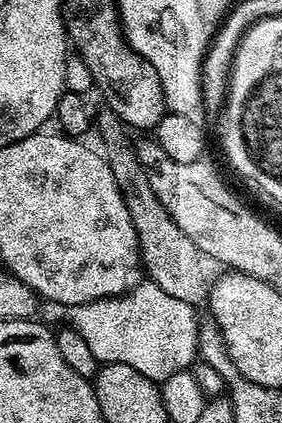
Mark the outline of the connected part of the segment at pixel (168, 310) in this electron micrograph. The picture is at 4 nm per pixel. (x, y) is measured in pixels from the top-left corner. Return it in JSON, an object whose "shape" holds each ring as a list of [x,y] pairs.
{"shape":[[[149,281],[139,282],[134,289],[119,297],[102,297],[100,300],[92,300],[86,304],[66,305],[46,301],[41,306],[40,315],[47,324],[65,323],[79,331],[87,340],[88,347],[91,348],[92,355],[96,356],[99,364],[126,363],[146,378],[159,383],[166,381],[171,375],[189,370],[197,358],[198,313],[195,306],[177,299],[173,294],[167,294]]]}

